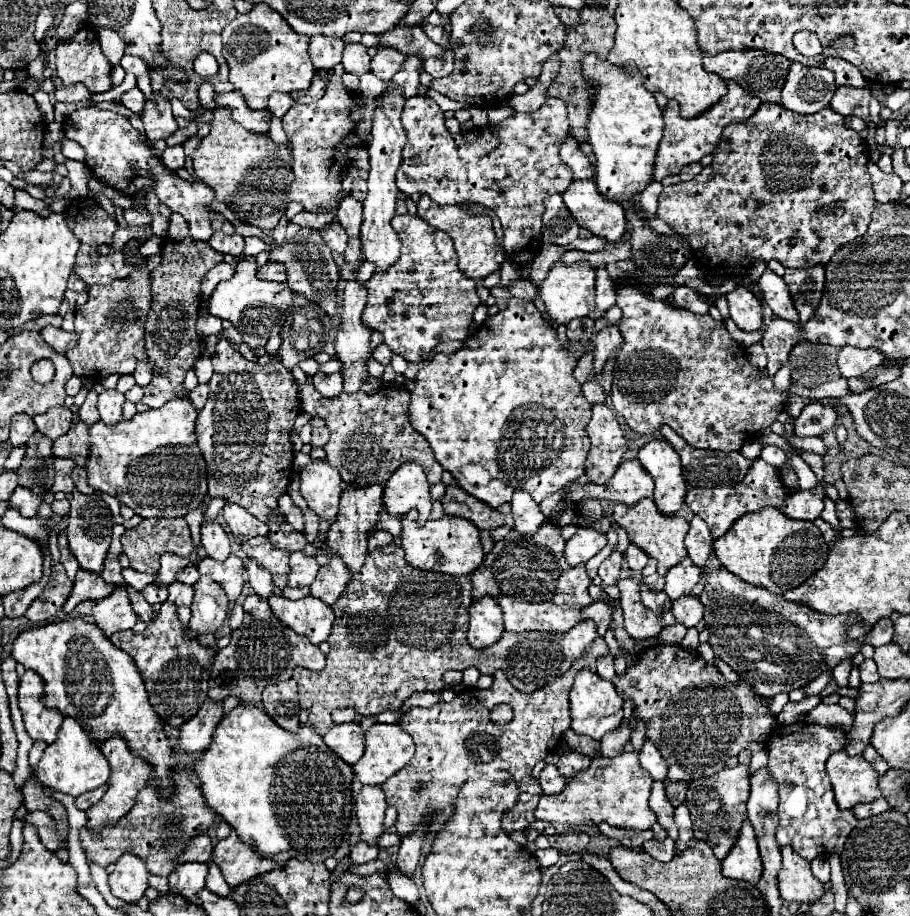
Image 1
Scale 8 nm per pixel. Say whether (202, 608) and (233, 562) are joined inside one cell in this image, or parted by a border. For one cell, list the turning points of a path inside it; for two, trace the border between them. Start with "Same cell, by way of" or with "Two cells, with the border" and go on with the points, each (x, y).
Two cells, with the border (200, 575), (210, 576), (217, 584), (220, 584), (222, 591), (225, 591), (225, 594), (227, 595), (227, 598), (229, 599), (229, 602), (231, 604)

